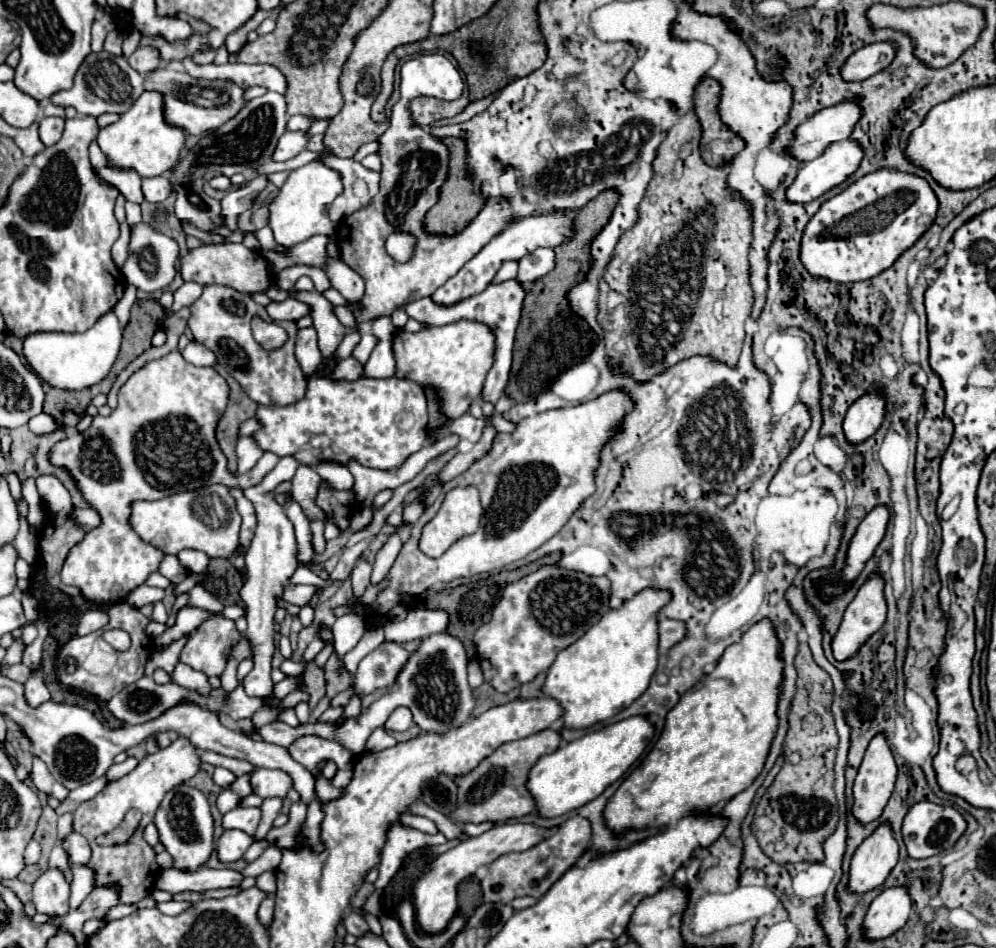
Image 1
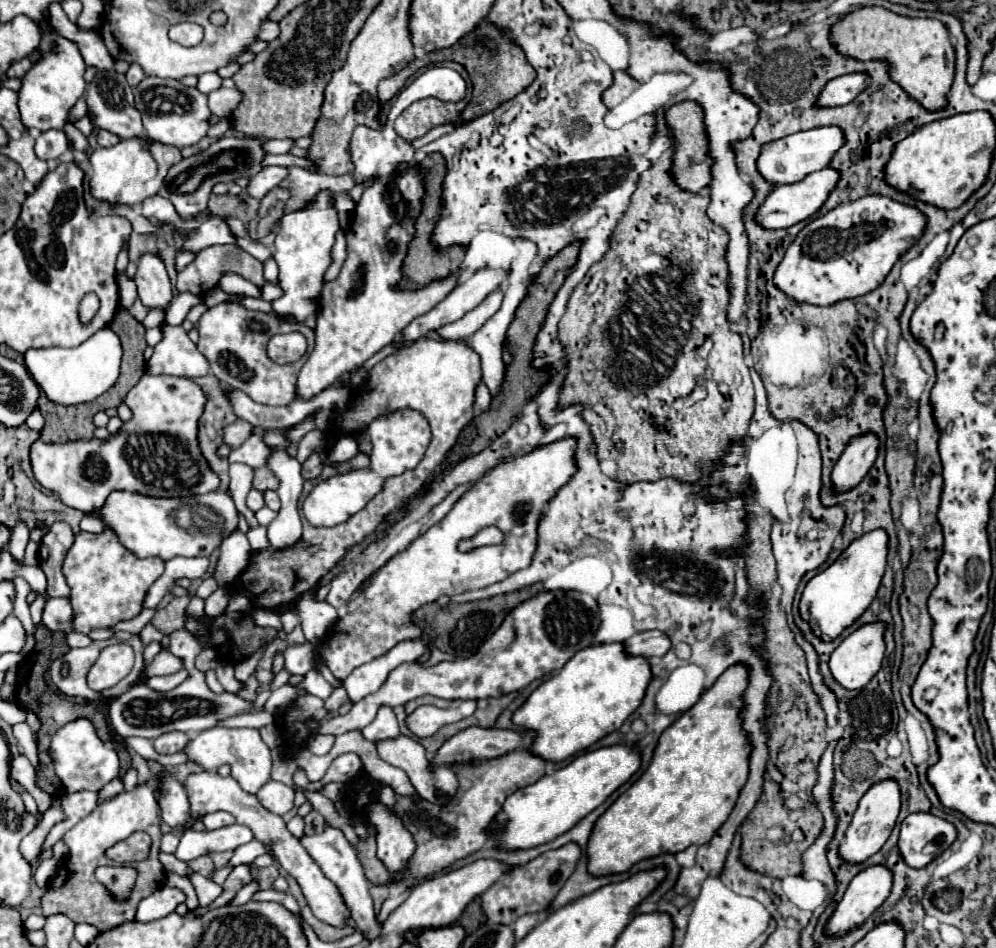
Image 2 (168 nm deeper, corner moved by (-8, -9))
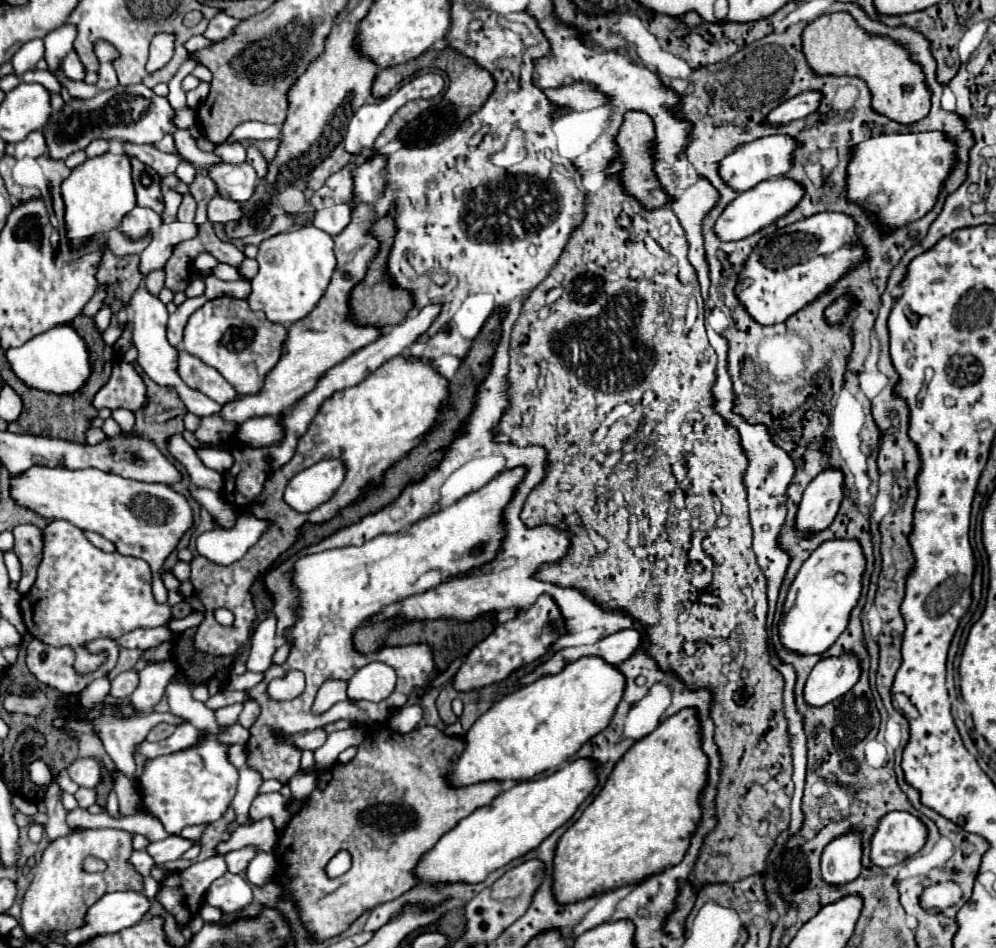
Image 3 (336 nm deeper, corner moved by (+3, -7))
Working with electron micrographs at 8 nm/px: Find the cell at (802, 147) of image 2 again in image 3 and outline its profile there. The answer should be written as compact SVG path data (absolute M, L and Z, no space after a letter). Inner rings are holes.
M769 135L751 143L745 143L741 147L737 147L731 155L727 155L725 159L721 159L719 165L719 173L721 179L725 181L725 185L729 185L735 193L743 193L753 189L757 183L771 179L771 177L781 177L783 173L787 173L791 169L791 153L797 147L797 141L793 137L787 135Z

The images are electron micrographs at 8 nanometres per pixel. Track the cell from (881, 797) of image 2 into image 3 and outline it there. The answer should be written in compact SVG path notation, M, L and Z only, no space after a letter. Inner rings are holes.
M847 833L829 843L821 857L821 877L831 887L841 887L861 873L861 837Z

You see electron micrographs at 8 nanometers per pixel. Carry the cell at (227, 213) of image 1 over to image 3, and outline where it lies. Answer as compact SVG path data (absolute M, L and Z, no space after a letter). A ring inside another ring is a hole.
M173 221L169 225L161 225L157 231L151 235L151 243L139 257L139 269L147 277L155 269L163 269L167 259L171 257L171 251L177 243L191 239L197 235L197 227L193 223L181 223Z

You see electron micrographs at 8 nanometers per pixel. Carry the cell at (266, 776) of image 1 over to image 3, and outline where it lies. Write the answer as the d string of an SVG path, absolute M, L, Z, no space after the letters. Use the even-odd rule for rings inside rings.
M281 793L259 795L259 797L255 797L255 801L249 809L249 817L253 817L253 823L269 817L269 819L273 819L277 829L283 829L291 817L289 811L285 809L285 803L287 803L287 799Z

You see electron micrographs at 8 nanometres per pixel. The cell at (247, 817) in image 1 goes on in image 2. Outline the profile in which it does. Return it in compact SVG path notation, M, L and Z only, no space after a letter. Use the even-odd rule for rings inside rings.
M230 825L230 827L222 827L216 831L186 831L180 837L180 845L176 849L176 857L180 861L192 861L200 855L206 855L210 851L234 851L238 845L244 845L248 841L252 841L252 829L244 827L244 825Z

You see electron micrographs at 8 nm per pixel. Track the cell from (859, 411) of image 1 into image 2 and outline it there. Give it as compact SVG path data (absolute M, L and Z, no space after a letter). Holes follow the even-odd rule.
M866 431L856 435L856 439L850 439L848 447L844 449L832 471L832 483L836 491L852 489L862 481L862 477L876 461L878 443L880 439L874 431Z

